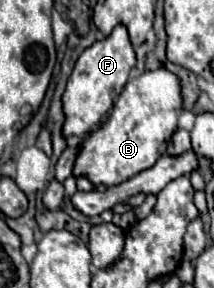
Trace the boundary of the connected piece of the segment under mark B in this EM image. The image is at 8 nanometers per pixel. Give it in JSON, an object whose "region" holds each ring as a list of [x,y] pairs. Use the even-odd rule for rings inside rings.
{"region":[[[168,70],[144,72],[124,86],[122,94],[114,102],[108,120],[94,130],[80,148],[74,164],[74,176],[86,176],[94,186],[118,186],[130,180],[134,174],[152,168],[176,132],[178,116],[182,112],[180,80]]]}

